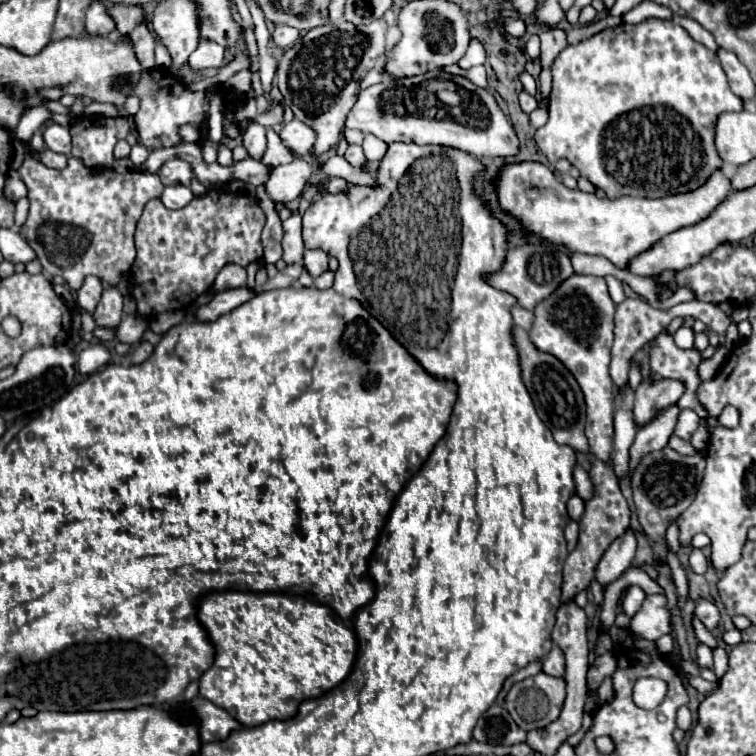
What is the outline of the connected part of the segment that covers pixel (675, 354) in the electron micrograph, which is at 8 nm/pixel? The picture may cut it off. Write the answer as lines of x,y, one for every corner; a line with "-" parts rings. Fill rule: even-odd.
662,332
654,342
652,342
652,352
650,352
650,376
648,380
664,380
664,378
672,378
672,380
680,380
686,386
686,392
680,398
680,408
690,408
694,410
698,416
706,418
708,428
714,428
714,418
710,418
704,410
704,406
700,406
700,402
696,402
696,386
702,384
700,376
698,376
698,366
702,362
700,352
694,347
683,350
678,348
672,340
670,334

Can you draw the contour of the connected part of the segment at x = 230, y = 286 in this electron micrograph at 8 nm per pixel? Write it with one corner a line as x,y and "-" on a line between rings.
226,264
214,280
214,292
234,290
246,284
246,270
236,264

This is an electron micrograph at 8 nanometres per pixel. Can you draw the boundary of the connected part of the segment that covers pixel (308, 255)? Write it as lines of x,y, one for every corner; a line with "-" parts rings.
306,250
304,252
304,268
312,278
318,278
328,270
328,254
322,250

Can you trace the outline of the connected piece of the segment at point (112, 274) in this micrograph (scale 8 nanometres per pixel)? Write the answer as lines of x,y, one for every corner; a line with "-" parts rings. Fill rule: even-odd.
34,150
26,154
18,172
28,186
30,200
28,220
20,228
20,236
36,252
44,274
62,276
74,290
82,286
88,274
116,286
120,274
128,272
136,260
134,230
144,204
160,198
164,190
158,174
140,170
118,174
112,168
92,170
78,158
70,158
64,170
54,170
44,166

